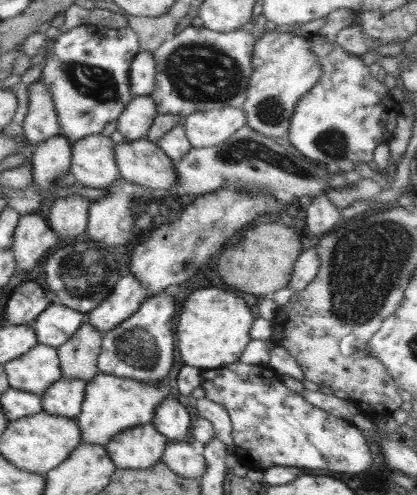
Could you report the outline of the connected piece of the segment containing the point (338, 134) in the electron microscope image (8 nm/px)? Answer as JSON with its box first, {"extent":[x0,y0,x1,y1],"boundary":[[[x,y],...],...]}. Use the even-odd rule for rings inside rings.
{"extent":[288,34,401,178],"boundary":[[[319,34],[308,36],[308,44],[322,68],[322,73],[320,73],[320,79],[314,83],[314,87],[304,93],[296,103],[296,109],[290,117],[290,129],[288,129],[290,144],[306,158],[320,161],[355,178],[355,163],[368,163],[374,160],[376,146],[382,143],[389,144],[401,114],[401,104],[392,99],[382,80],[379,81],[370,74],[369,66],[362,62],[359,55],[344,51],[338,43],[326,42]]]}

